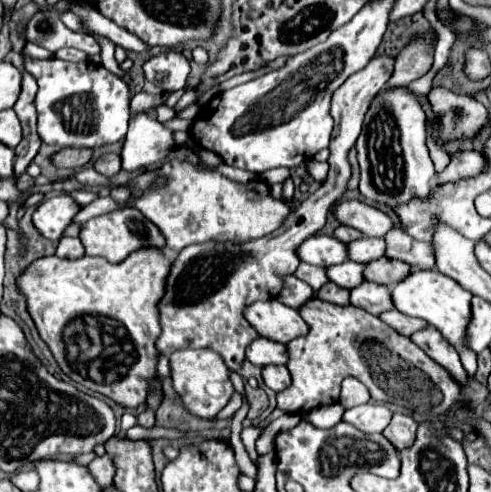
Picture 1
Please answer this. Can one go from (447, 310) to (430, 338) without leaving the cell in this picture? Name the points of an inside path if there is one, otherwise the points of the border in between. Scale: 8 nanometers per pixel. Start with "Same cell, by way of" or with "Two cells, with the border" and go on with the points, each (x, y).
Two cells, with the border (428, 326), (433, 326), (437, 331), (440, 331), (441, 335), (457, 350), (466, 374), (469, 374), (471, 379)

